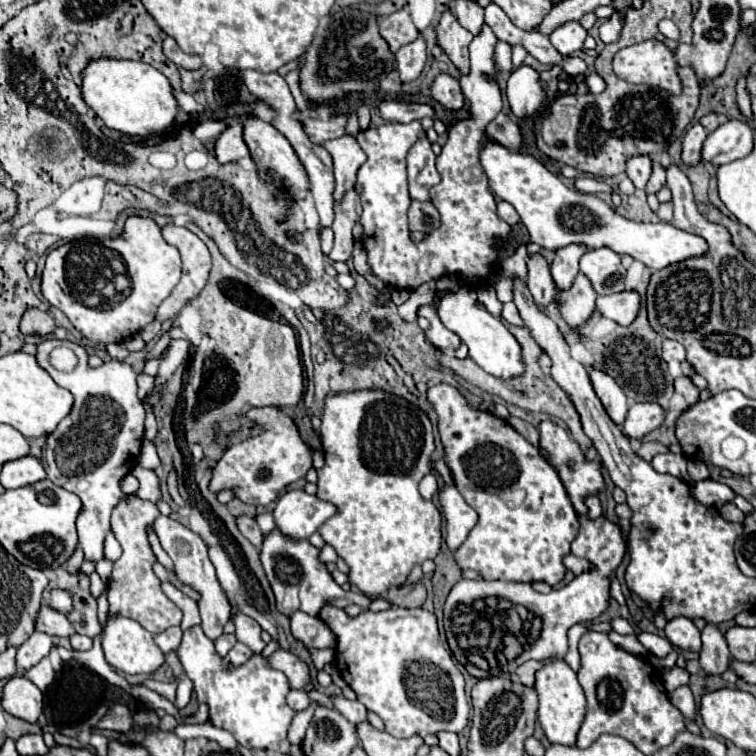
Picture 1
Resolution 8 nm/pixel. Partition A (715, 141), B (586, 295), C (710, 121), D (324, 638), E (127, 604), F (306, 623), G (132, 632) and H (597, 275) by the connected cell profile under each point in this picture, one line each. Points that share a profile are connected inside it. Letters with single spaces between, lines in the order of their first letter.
A
B
C
D F
E
G
H

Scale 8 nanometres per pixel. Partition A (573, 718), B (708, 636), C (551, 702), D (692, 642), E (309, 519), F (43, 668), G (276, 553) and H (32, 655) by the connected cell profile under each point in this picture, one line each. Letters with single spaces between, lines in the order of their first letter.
A C
B
D
E
F
G
H

